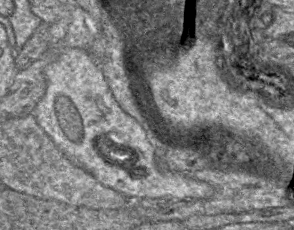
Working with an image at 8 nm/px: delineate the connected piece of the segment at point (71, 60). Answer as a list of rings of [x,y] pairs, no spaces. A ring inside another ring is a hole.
[[[64,48],[59,56],[44,70],[46,92],[33,110],[38,125],[54,142],[57,148],[73,163],[94,176],[101,184],[109,187],[129,201],[144,198],[166,198],[175,200],[209,199],[214,188],[187,174],[171,171],[161,172],[155,162],[155,149],[148,141],[144,128],[125,113],[114,98],[100,67],[87,50]]]

